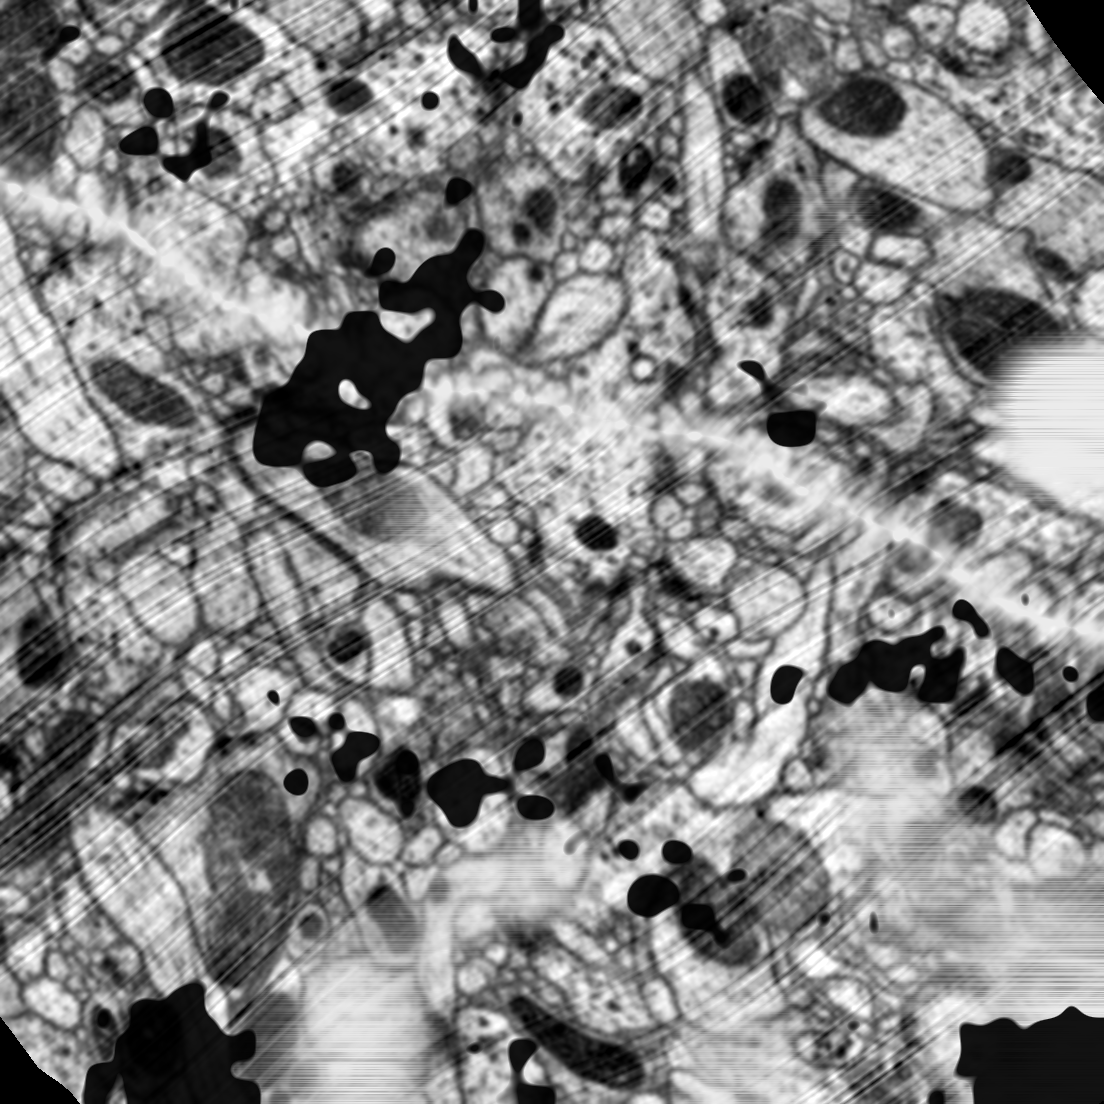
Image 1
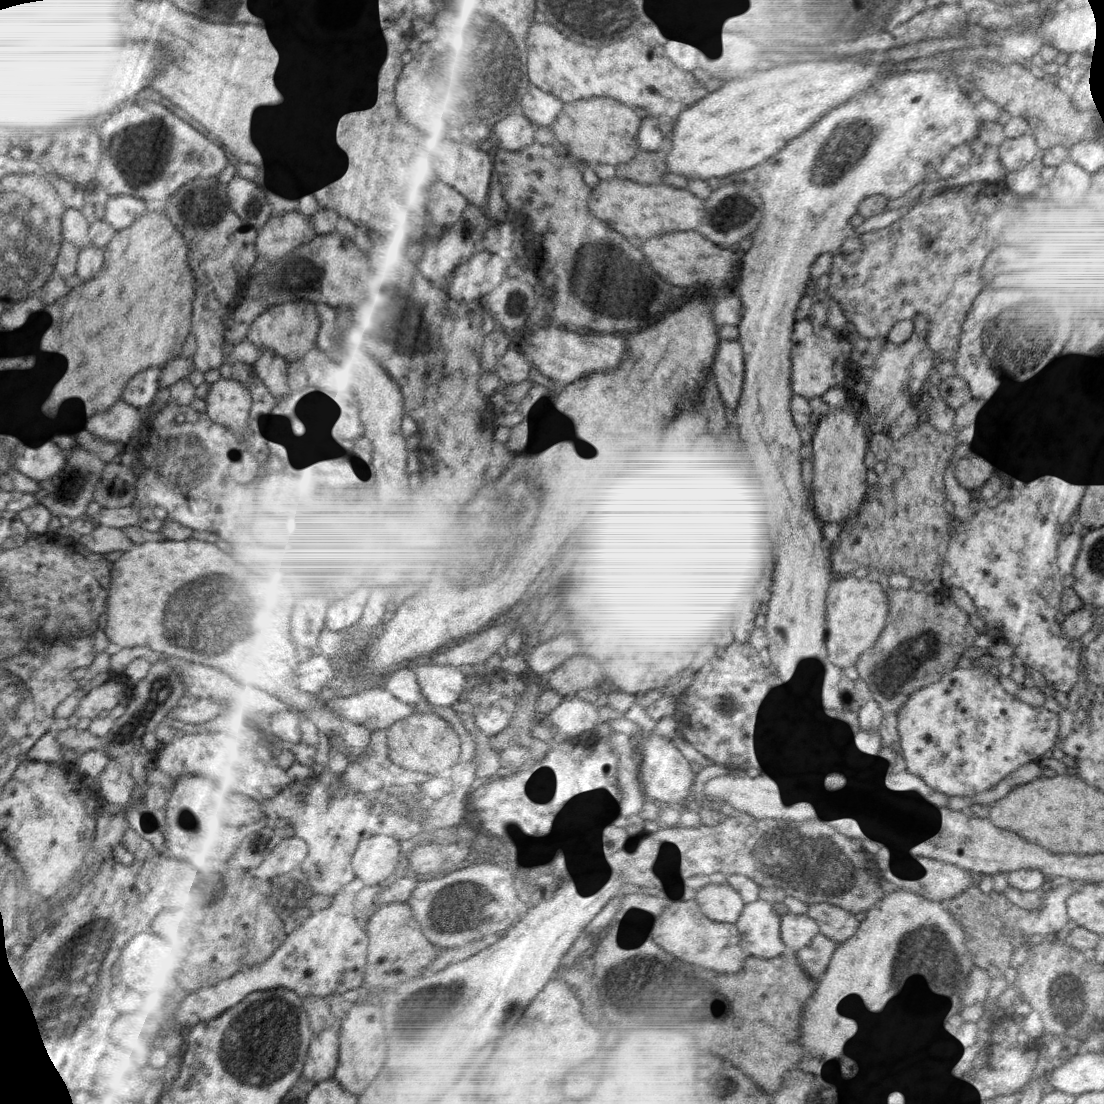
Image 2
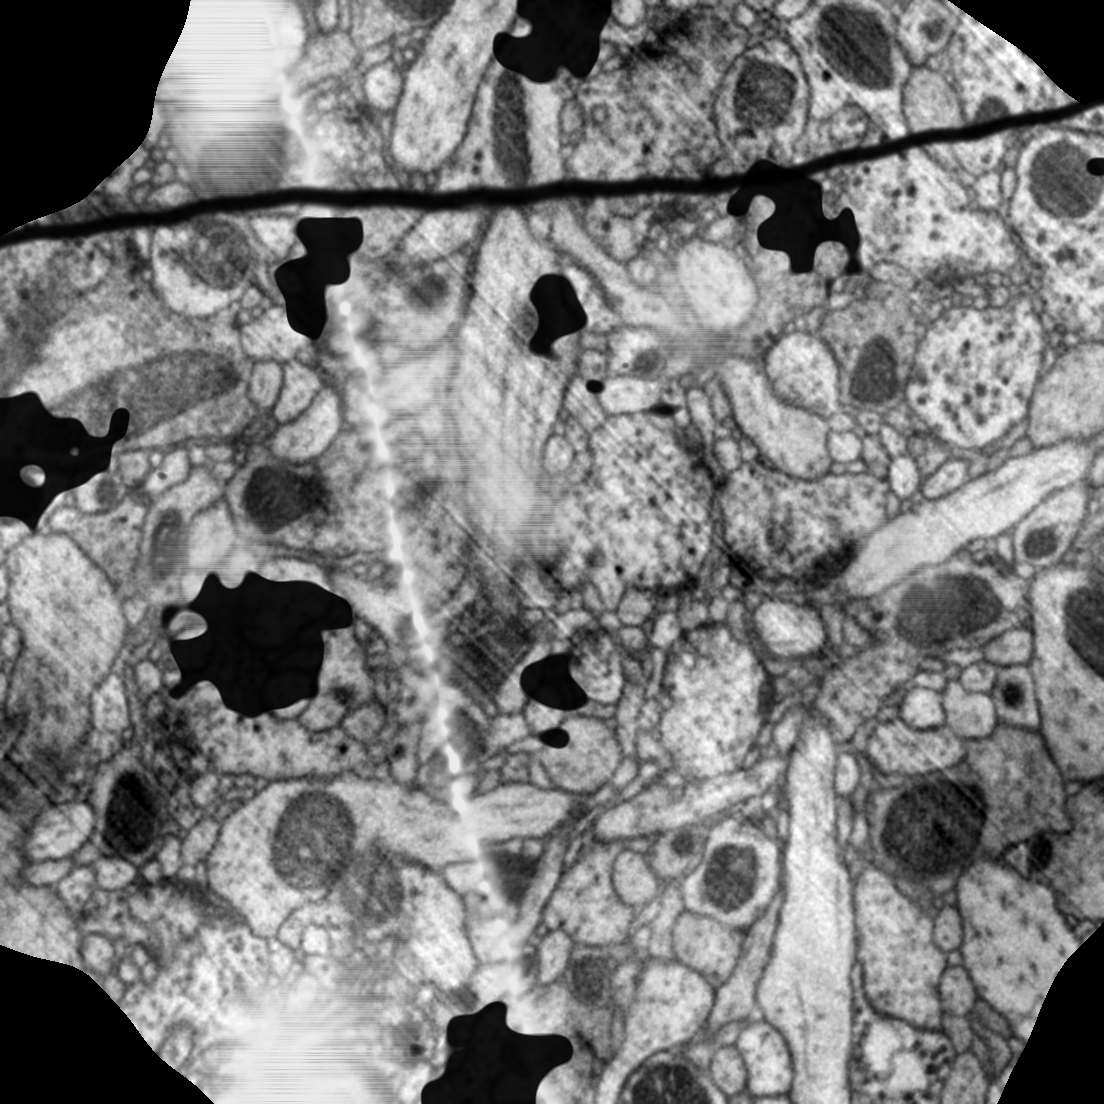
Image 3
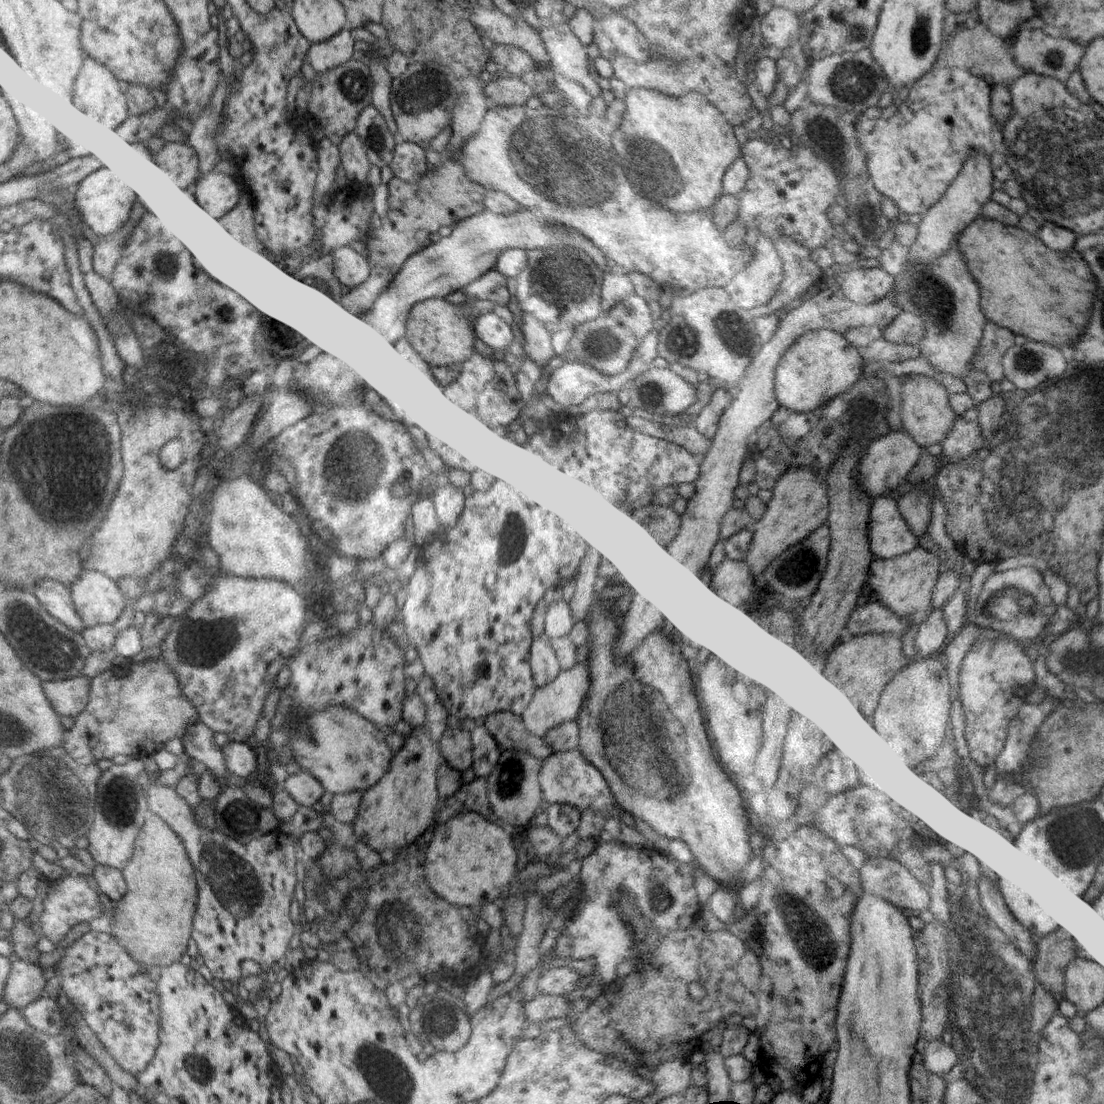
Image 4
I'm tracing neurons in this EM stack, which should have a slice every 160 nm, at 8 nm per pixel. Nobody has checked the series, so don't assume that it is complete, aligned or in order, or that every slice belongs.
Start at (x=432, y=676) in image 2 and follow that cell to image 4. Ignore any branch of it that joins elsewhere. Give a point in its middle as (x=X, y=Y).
(x=492, y=329)

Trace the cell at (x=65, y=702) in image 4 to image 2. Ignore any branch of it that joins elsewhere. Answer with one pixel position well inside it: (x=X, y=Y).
(x=836, y=923)

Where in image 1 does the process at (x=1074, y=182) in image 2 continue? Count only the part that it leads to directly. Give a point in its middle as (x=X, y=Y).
(x=88, y=186)

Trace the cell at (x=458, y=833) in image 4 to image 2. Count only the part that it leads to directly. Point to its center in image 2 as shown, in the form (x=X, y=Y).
(x=840, y=475)

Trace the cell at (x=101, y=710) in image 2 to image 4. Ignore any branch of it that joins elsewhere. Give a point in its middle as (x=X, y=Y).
(x=569, y=56)

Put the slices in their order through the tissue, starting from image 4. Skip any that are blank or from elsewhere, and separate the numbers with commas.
4, 1, 3, 2

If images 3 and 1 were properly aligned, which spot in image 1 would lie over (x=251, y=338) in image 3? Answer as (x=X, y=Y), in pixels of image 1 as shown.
(x=252, y=723)

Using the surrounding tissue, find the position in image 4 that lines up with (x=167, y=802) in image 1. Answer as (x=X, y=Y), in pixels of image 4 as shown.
(x=1064, y=557)

